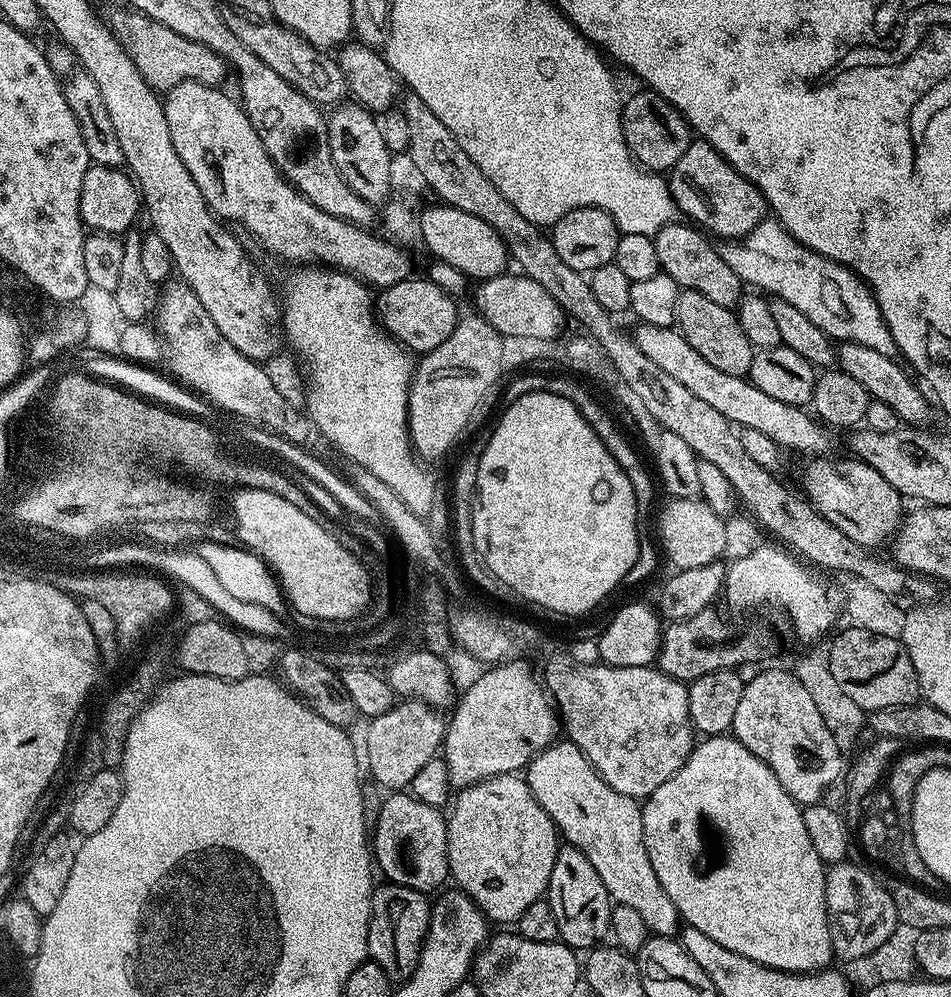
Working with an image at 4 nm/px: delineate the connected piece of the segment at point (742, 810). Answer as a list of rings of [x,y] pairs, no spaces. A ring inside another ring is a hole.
[[[731,734],[723,736],[709,736],[701,739],[693,747],[691,754],[684,760],[683,766],[654,794],[650,794],[643,801],[644,817],[644,841],[646,842],[646,854],[650,858],[650,866],[654,866],[654,874],[658,874],[658,882],[666,894],[670,894],[670,902],[678,910],[681,921],[687,927],[694,930],[702,930],[702,934],[714,938],[726,950],[734,950],[734,954],[742,954],[742,958],[750,958],[767,968],[782,970],[783,972],[819,972],[827,969],[831,960],[834,960],[832,951],[832,925],[828,923],[828,907],[824,897],[824,873],[826,865],[818,858],[818,850],[814,850],[814,844],[810,842],[810,836],[806,834],[806,824],[801,805],[796,803],[786,790],[782,790],[782,782],[774,778],[774,770],[762,762],[742,742],[738,742]]]

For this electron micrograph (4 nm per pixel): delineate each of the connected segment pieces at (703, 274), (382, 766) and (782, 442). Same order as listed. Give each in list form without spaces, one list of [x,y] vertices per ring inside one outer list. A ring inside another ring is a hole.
[[[688,222],[680,223],[667,224],[656,232],[654,239],[660,270],[674,278],[681,290],[698,290],[698,294],[706,294],[706,298],[710,298],[710,302],[715,302],[717,306],[735,309],[745,295],[746,285],[738,278],[738,274],[734,274],[734,270],[730,270],[730,266],[726,266],[726,262],[722,262],[714,244],[712,248],[713,241],[699,227]]]
[[[404,698],[393,704],[390,710],[386,710],[386,714],[371,717],[369,724],[372,725],[368,728],[368,768],[372,771],[373,778],[382,787],[388,788],[384,790],[407,789],[412,783],[414,774],[418,774],[418,770],[422,770],[422,766],[426,766],[426,762],[437,759],[446,731],[445,717],[440,716],[443,715],[432,705],[426,704],[422,700]]]
[[[640,324],[634,333],[634,339],[642,354],[650,358],[657,366],[662,366],[666,374],[670,374],[686,390],[691,390],[702,402],[707,402],[718,414],[726,414],[726,418],[733,426],[741,429],[759,430],[761,434],[767,434],[774,438],[774,442],[782,450],[788,448],[792,452],[801,452],[804,458],[824,458],[829,455],[832,448],[833,433],[828,431],[807,407],[791,404],[790,402],[778,402],[778,398],[770,398],[763,390],[758,390],[751,380],[743,376],[725,374],[723,370],[717,370],[711,362],[706,362],[690,342],[675,327],[663,328],[662,326],[650,326]]]

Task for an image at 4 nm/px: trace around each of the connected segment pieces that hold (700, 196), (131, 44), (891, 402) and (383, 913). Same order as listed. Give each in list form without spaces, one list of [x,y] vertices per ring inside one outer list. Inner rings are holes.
[[[699,138],[669,171],[668,189],[672,191],[677,209],[683,215],[685,212],[693,225],[713,237],[721,236],[719,239],[724,242],[750,234],[750,230],[762,223],[770,212],[763,194],[745,176],[738,174],[738,170],[734,170],[734,166],[730,166],[709,143]]]
[[[131,6],[116,8],[112,13],[107,13],[106,23],[130,54],[134,66],[138,66],[142,78],[146,78],[148,85],[158,94],[167,94],[184,80],[220,86],[223,85],[223,80],[230,76],[228,61],[223,60],[214,50],[198,42],[190,42],[190,38],[182,38],[182,34],[174,34],[170,26],[154,22],[154,18],[136,11]]]
[[[853,340],[843,341],[838,348],[839,371],[850,374],[850,378],[854,378],[860,385],[866,386],[871,399],[886,402],[886,406],[890,406],[890,410],[894,410],[894,414],[898,414],[901,425],[927,425],[929,423],[927,420],[932,416],[933,405],[930,403],[925,389],[913,379],[906,368],[904,370],[897,362],[899,362],[897,359],[886,354],[878,354],[878,350],[870,350],[870,346],[862,346]]]
[[[391,882],[382,884],[382,887],[379,885],[373,893],[371,920],[368,923],[369,959],[382,966],[382,970],[386,971],[393,981],[407,980],[417,968],[430,920],[431,903],[425,893]]]

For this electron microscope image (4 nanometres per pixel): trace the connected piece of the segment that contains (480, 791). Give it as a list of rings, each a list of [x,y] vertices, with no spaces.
[[[516,774],[491,776],[488,780],[472,784],[463,789],[455,800],[451,805],[452,813],[449,811],[446,816],[448,871],[451,879],[456,879],[455,887],[465,892],[484,911],[489,921],[496,923],[497,920],[498,923],[504,924],[500,926],[515,925],[516,920],[522,918],[522,913],[531,904],[541,900],[548,891],[551,871],[562,845],[554,822],[528,789],[527,779]]]

